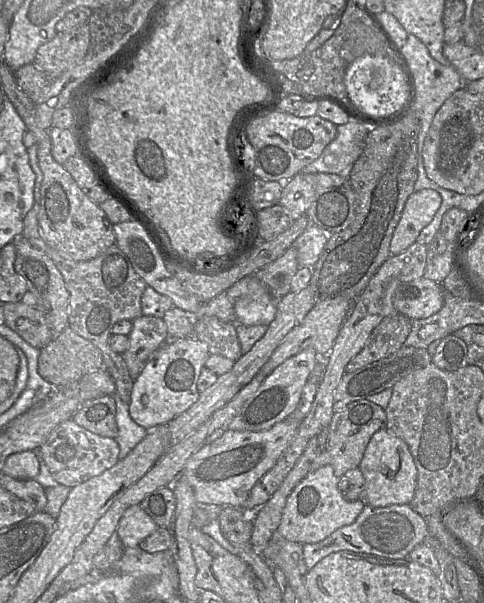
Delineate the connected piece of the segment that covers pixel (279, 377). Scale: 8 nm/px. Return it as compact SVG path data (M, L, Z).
M313 348L304 349L300 353L285 360L265 377L258 389L244 402L239 413L228 424L226 429L236 431L264 431L270 429L274 424L290 417L298 405L302 389L309 380L311 372L318 360L319 356Z

